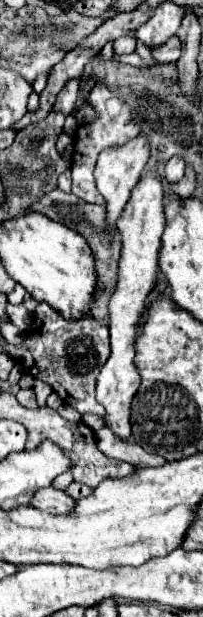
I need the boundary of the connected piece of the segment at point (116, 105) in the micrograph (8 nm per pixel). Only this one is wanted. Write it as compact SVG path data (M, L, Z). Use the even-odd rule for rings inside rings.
M96 85L90 91L88 101L96 109L98 119L92 123L80 125L76 131L76 145L74 145L74 155L72 155L72 193L90 203L104 203L104 197L98 193L96 183L94 183L94 167L96 167L98 153L108 147L124 145L124 143L132 141L140 131L138 131L138 123L132 117L130 107L122 99L112 95L104 85Z

